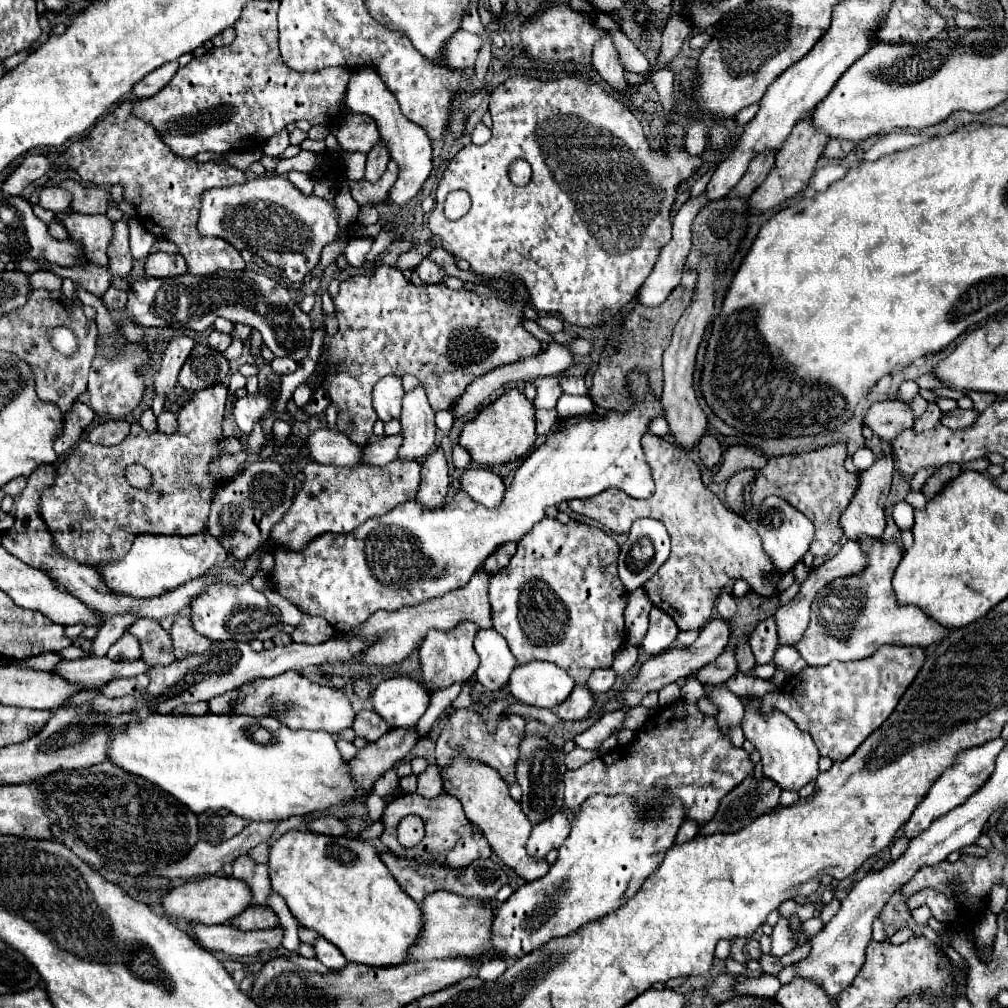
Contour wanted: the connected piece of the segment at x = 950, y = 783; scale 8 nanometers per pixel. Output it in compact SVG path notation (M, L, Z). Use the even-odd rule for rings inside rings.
M997 738L997 740L985 742L983 746L975 746L975 748L967 748L967 750L963 750L963 752L959 752L959 754L955 756L953 766L949 766L949 770L941 774L941 778L931 786L929 794L925 796L925 800L915 808L913 816L909 818L909 822L907 822L905 828L903 828L905 836L907 836L907 838L919 836L923 830L927 830L927 826L929 826L935 818L939 818L939 816L951 812L955 806L961 806L971 794L975 794L975 790L979 790L979 788L987 782L989 774L995 770L995 758L997 758L997 754L1003 750L1003 746L1005 746L1005 740L1003 740L1003 738Z

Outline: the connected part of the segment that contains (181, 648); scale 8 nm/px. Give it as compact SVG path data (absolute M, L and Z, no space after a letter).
M175 616L171 626L171 640L173 640L173 654L175 658L185 658L191 654L203 654L211 648L211 640L195 634L187 616Z

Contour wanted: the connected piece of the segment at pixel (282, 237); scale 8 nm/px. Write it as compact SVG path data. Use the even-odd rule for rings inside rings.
M261 176L245 184L207 190L201 196L197 228L205 236L227 240L237 250L253 250L267 264L285 270L291 282L303 282L317 266L321 250L341 234L335 202L305 196L283 176Z

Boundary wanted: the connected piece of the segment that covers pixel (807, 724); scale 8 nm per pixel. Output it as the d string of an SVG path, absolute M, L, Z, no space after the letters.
M883 646L865 660L829 662L825 666L805 668L787 678L777 692L765 694L763 710L783 710L801 730L813 736L821 756L845 760L891 716L923 662L925 650L921 646Z

